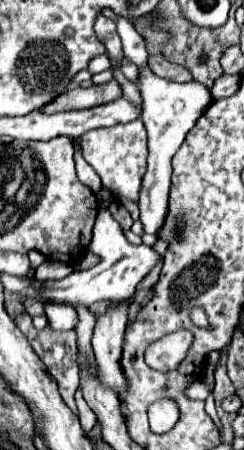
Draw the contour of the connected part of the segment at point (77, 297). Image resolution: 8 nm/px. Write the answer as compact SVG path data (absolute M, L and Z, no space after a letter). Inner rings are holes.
M100 208L98 216L96 216L96 224L94 224L92 230L92 240L88 250L101 257L100 264L96 264L94 268L84 270L84 272L70 274L62 280L42 282L40 286L36 286L38 290L42 290L42 296L48 302L66 302L66 304L80 302L84 306L92 306L98 300L132 298L132 294L134 294L136 286L142 282L142 278L146 274L150 274L152 268L162 262L162 256L152 246L130 244L124 238L124 234L120 230L120 224L110 216L110 212L106 208Z

